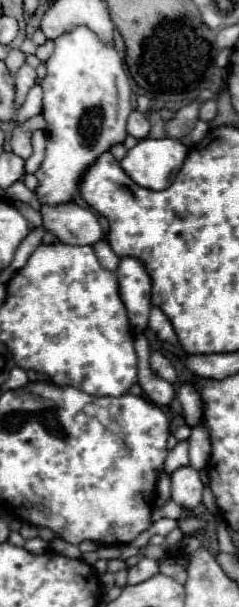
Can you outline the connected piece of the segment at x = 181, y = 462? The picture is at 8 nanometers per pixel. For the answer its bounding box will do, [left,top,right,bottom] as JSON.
[164,441,190,475]

